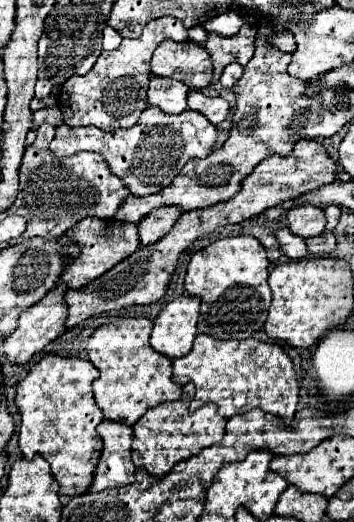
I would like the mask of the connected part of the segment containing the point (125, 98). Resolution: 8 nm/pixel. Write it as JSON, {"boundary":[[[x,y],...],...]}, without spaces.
{"boundary":[[[171,17],[149,21],[139,39],[123,39],[115,51],[103,51],[87,75],[69,77],[59,91],[59,109],[65,117],[65,123],[71,127],[95,125],[103,131],[133,127],[147,107],[147,83],[151,75],[149,63],[153,51],[163,39],[187,41],[185,25]]]}

